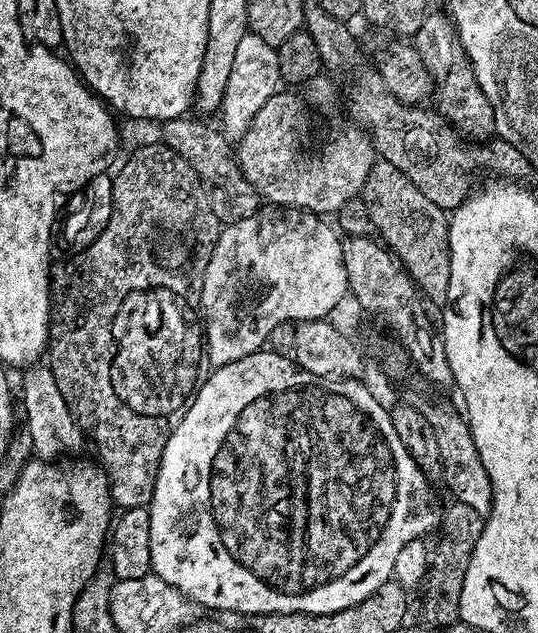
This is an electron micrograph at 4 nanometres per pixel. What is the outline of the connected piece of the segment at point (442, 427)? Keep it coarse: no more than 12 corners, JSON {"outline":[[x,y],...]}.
{"outline":[[426,406],[441,451],[442,484],[488,514],[489,471],[466,416]]}

